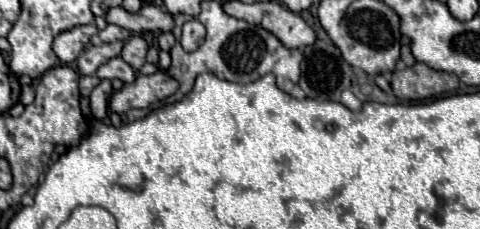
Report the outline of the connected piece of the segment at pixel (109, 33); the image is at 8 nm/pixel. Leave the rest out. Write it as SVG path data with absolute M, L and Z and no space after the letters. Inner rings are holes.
M108 24L102 32L98 32L102 42L114 42L114 40L128 40L130 32L126 32L124 28L116 26L116 24Z

